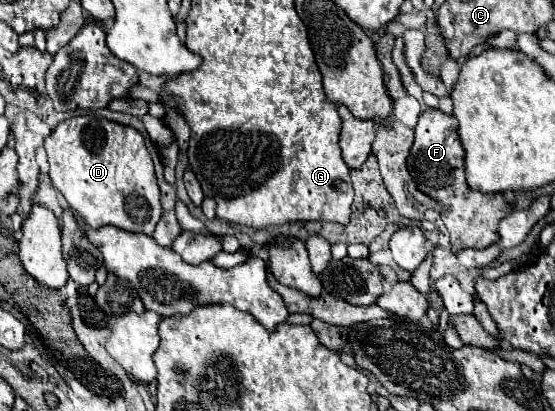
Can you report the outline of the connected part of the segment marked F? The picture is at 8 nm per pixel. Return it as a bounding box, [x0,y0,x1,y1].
[408,109,512,251]

